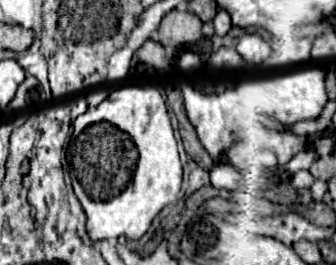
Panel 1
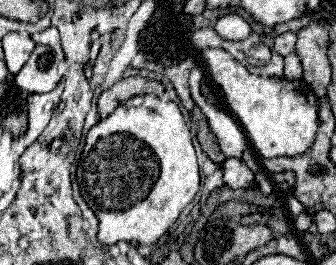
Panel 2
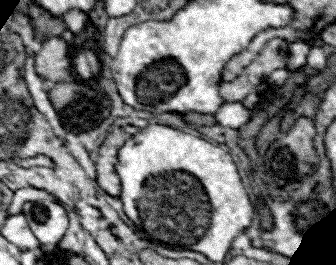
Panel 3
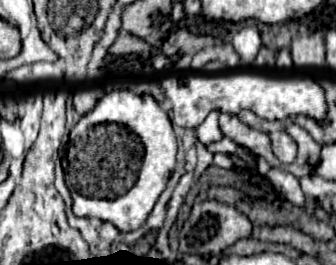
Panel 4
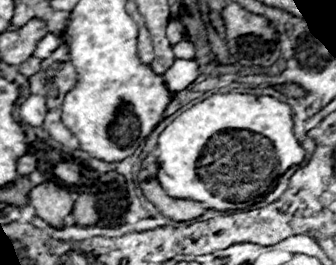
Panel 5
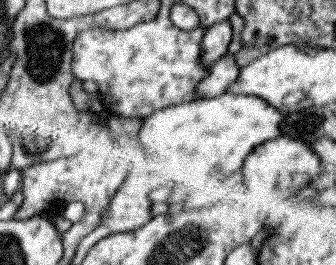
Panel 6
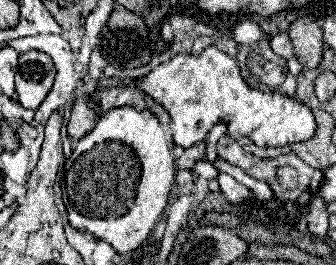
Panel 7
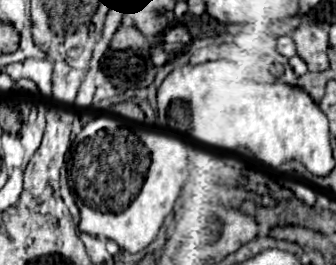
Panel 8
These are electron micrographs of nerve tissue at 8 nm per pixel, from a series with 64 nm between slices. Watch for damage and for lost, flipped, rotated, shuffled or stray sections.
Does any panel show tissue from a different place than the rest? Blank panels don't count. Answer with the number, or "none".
6

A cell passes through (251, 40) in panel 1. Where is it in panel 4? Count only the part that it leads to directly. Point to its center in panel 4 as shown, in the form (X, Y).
(248, 43)

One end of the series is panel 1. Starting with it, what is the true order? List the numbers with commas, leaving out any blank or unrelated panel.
1, 2, 3, 5, 8, 4, 7

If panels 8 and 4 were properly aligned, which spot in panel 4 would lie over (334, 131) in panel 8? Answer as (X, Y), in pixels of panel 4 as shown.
(335, 97)

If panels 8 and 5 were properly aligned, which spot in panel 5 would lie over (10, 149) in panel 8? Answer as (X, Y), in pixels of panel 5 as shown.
(266, 263)

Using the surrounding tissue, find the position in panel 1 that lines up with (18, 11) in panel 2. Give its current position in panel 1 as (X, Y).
(5, 40)

